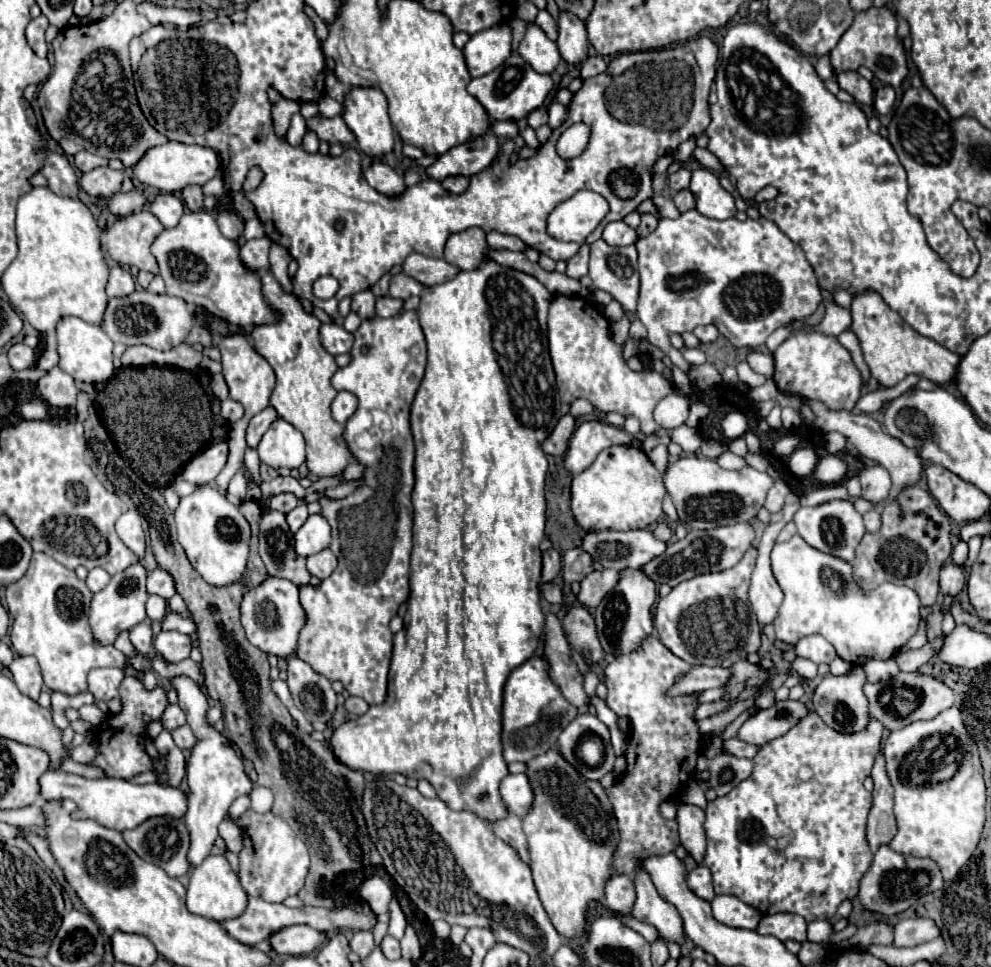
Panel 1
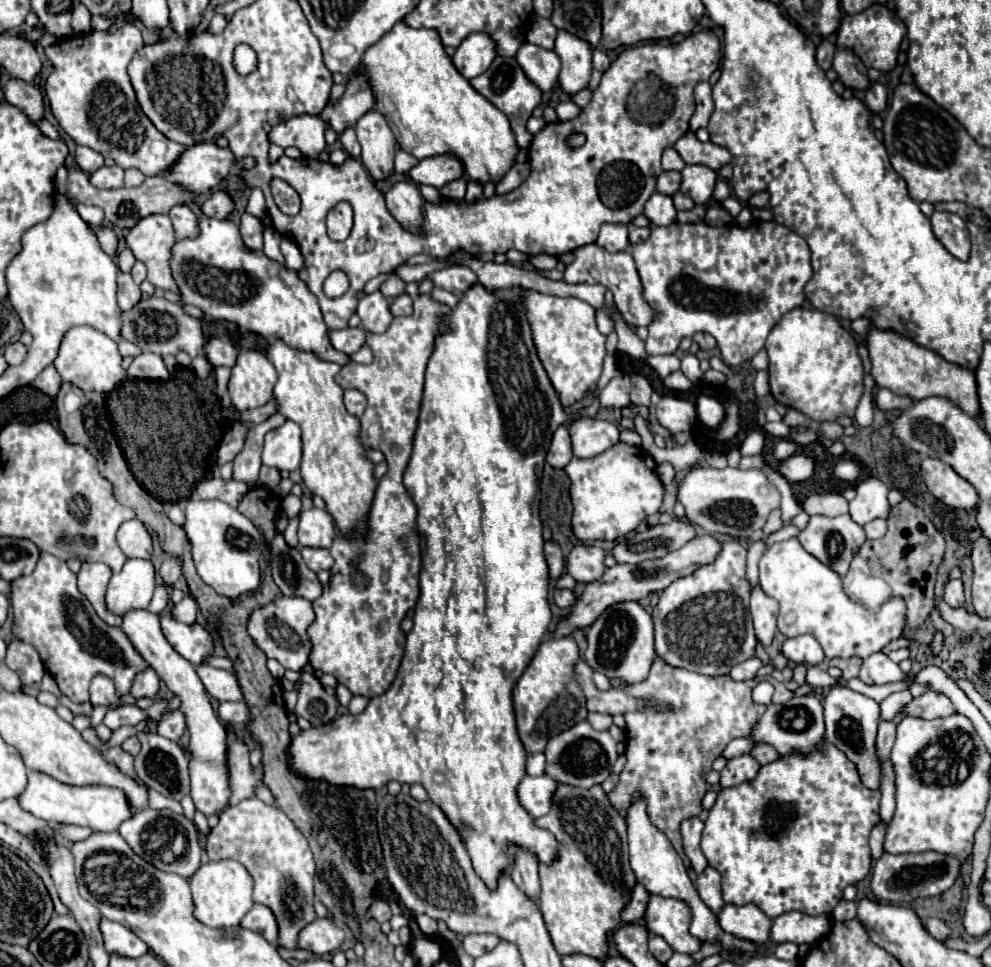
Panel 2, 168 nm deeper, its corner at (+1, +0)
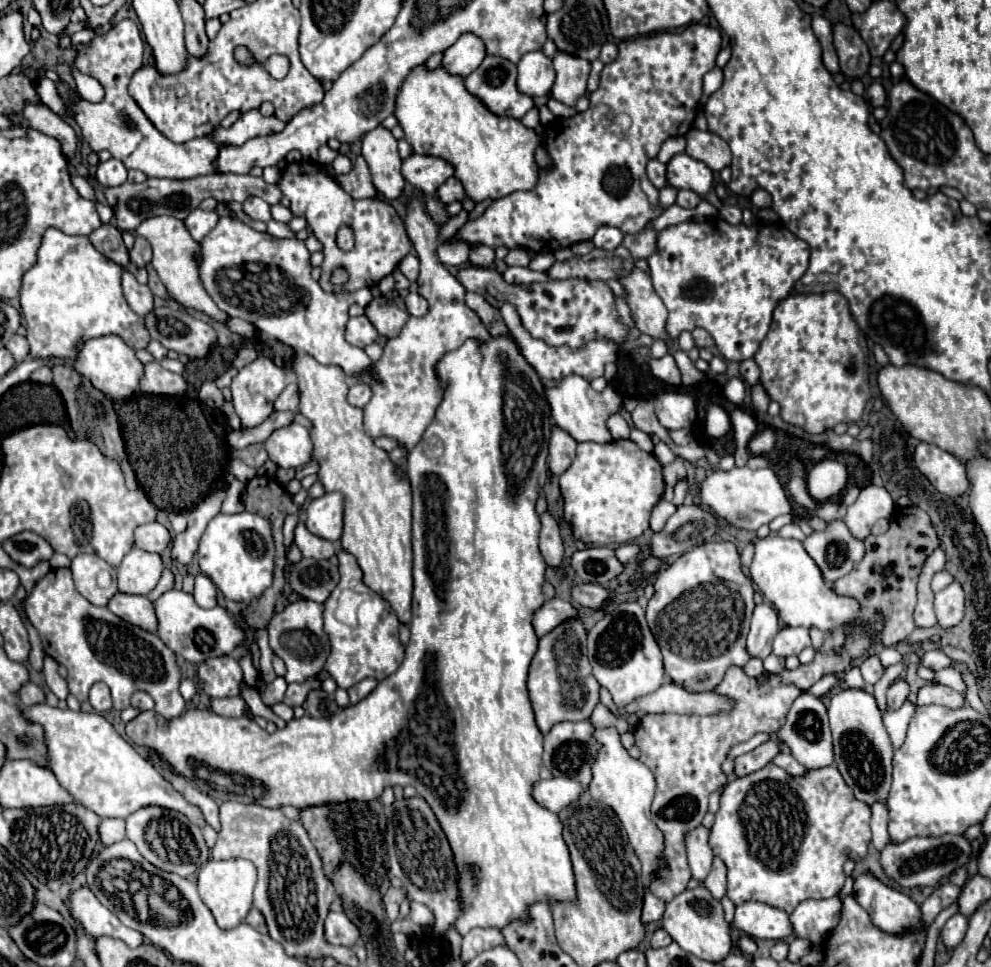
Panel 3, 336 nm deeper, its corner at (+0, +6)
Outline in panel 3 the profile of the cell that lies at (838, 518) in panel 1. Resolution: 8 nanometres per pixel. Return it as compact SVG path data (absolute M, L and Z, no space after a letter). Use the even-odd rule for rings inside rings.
M843 520L827 522L825 530L815 530L803 540L807 554L821 568L827 584L849 574L863 558L863 542L849 534Z

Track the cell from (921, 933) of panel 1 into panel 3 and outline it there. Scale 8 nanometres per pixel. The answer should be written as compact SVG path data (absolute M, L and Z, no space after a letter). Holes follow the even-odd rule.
M953 914L953 916L945 922L945 926L943 926L943 930L941 930L941 936L943 936L945 946L947 946L947 948L955 948L955 946L963 940L965 930L967 930L967 918L965 918L963 914Z

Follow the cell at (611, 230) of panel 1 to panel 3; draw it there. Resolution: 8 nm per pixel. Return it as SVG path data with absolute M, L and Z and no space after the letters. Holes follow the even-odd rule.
M601 226L593 236L593 244L603 250L615 250L621 242L623 242L623 232L615 226Z

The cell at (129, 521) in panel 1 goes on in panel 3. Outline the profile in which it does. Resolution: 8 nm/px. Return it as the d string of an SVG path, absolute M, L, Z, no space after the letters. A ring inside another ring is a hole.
M149 522L141 524L135 530L135 546L147 552L163 552L169 546L171 538L169 532L163 524L159 522Z

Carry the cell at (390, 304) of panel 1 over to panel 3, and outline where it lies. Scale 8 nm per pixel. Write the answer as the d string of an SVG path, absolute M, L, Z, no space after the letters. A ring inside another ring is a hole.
M413 288L409 290L409 294L405 296L405 308L411 316L423 316L427 312L427 302L419 296L419 292Z

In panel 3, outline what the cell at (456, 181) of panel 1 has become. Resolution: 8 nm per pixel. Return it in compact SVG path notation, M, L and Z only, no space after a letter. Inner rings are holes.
M449 178L439 190L437 190L437 196L439 196L439 200L443 202L443 204L451 204L451 202L455 202L455 200L463 200L465 198L465 190L463 190L463 184L461 184L461 180L459 178Z

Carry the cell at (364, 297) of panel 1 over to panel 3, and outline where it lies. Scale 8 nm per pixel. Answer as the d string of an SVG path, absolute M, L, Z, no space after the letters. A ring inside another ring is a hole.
M383 294L375 296L369 302L369 306L365 308L365 316L369 318L369 322L373 322L377 332L385 338L397 336L401 332L401 326L409 318L409 314L401 306L397 306L391 298L387 298Z

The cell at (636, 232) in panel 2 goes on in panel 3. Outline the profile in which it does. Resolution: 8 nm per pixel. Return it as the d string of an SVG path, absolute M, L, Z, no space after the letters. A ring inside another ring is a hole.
M647 226L645 230L641 230L639 234L625 234L623 238L623 246L635 256L635 258L647 258L649 254L653 254L655 250L655 240L657 240L657 232Z

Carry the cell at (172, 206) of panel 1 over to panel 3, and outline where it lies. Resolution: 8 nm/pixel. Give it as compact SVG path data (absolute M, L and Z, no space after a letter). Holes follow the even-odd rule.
M193 210L183 222L185 222L185 228L189 230L189 234L193 236L193 240L203 240L205 234L217 224L217 214L215 212L205 212L205 210Z

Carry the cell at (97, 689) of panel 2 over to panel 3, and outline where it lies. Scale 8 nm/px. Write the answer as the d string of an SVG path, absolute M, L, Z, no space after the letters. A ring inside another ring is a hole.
M95 682L91 692L89 692L89 702L97 712L105 712L111 710L111 692L109 686L105 686L105 682Z

